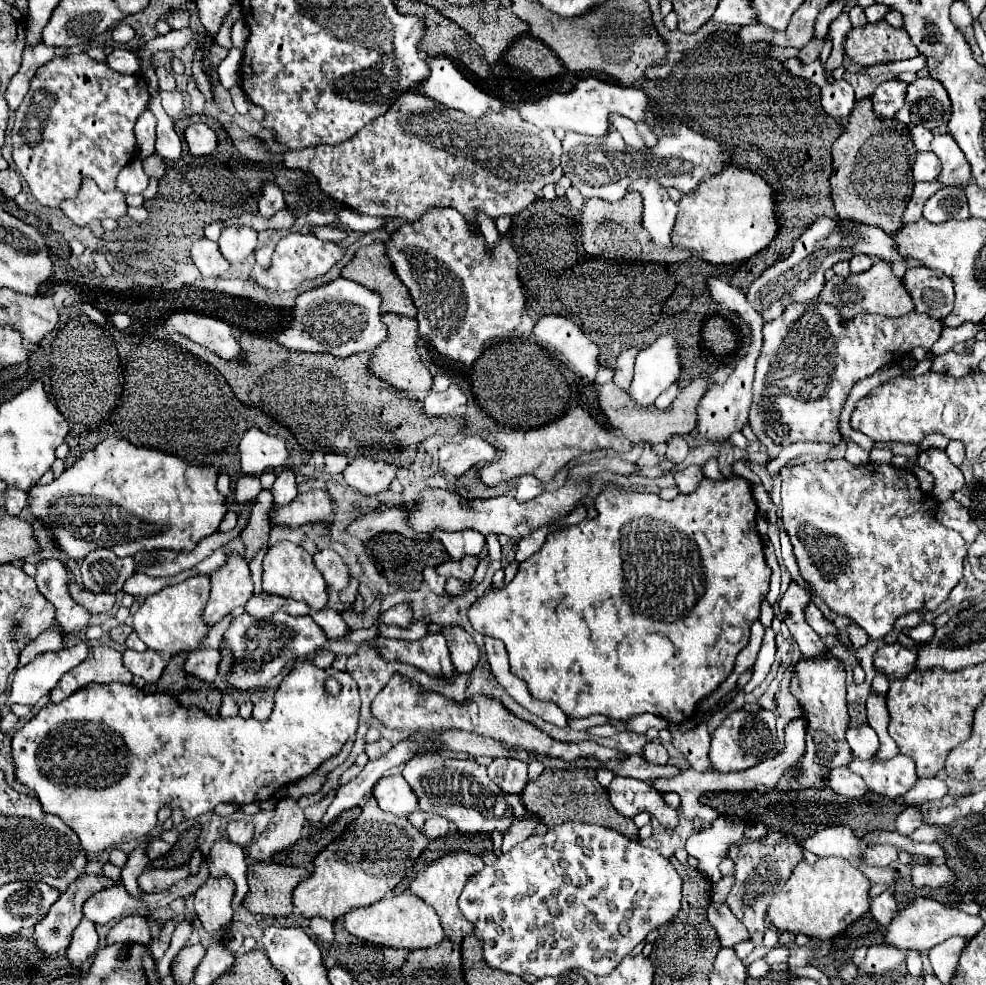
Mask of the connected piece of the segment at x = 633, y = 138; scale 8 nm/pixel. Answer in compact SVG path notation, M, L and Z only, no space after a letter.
M614 114L614 118L610 118L612 126L622 134L624 140L630 140L630 144L642 144L642 136L636 132L634 122L630 122L630 118L622 118L620 114Z

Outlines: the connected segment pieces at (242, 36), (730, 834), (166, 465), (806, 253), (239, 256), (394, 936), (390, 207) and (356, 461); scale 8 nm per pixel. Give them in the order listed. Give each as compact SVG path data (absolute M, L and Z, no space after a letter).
M238 20L234 26L232 26L232 44L236 48L244 48L246 46L246 40L248 40L248 26L244 24L244 20Z
M719 816L710 828L698 830L686 840L686 850L700 860L698 870L710 882L716 882L720 880L718 864L728 856L728 848L740 840L744 840L744 822L740 818Z
M106 438L84 454L76 464L66 468L60 478L48 486L36 484L28 490L30 514L50 532L54 548L72 560L86 558L92 550L110 548L118 558L134 556L142 550L192 550L200 538L218 530L226 514L226 500L216 490L218 472L210 466L196 466L180 458L130 444L128 440Z
M822 216L796 240L794 250L790 252L788 258L782 258L774 266L766 268L762 276L750 284L748 302L764 318L764 322L774 320L784 312L788 304L810 302L818 298L824 284L824 272L840 260L850 260L854 254L868 254L888 262L900 260L900 254L892 250L892 238L884 234L880 228L848 220L834 222L828 216Z
M228 228L222 230L220 238L218 238L218 246L222 256L230 262L230 264L238 264L244 262L256 248L256 230L252 228Z
M402 892L392 898L382 898L366 908L350 910L344 916L344 928L366 942L390 946L390 948L416 950L424 946L436 946L444 940L444 930L436 912L424 900L420 900L410 892Z
M406 92L386 114L370 122L370 126L362 128L354 138L336 146L312 146L286 152L284 166L312 172L324 194L360 214L414 222L422 216L426 206L454 206L470 224L474 224L472 218L478 210L484 210L494 221L503 215L514 216L522 212L540 196L542 186L560 180L564 174L560 156L562 144L554 132L538 130L534 124L524 122L516 112L472 118L464 112L434 104L434 100L416 92Z
M358 454L344 470L344 480L350 488L374 496L378 492L388 490L388 484L394 480L396 470L396 466L390 466L382 460Z

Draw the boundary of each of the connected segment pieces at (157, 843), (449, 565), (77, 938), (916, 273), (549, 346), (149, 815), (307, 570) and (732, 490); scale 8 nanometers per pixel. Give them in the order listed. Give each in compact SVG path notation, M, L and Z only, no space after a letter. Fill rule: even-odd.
M152 838L148 844L146 844L146 856L150 858L150 860L154 860L154 858L158 858L158 856L164 856L166 852L170 850L170 844L166 844L164 840L160 840L160 838Z
M466 556L462 560L448 560L440 566L436 566L436 572L444 578L454 576L454 578L460 578L460 580L470 580L476 572L476 566L478 566L478 558Z
M84 918L78 924L78 928L74 930L66 956L72 964L78 964L78 962L84 962L86 958L90 958L90 954L94 954L96 948L98 948L98 934L94 932L94 926L90 924L90 921Z
M908 268L902 278L904 288L910 292L916 312L930 314L932 318L946 318L954 306L952 280L942 272L928 268Z
M542 316L534 326L534 336L546 350L562 354L564 362L586 380L596 378L598 346L570 320L562 316Z
M298 662L292 668L292 672L280 682L280 686L276 690L276 698L274 698L274 710L272 710L272 714L266 722L256 722L254 718L244 720L240 716L212 718L198 708L180 706L176 700L172 700L166 694L144 694L134 684L118 684L118 682L116 684L114 682L112 684L90 684L90 686L84 686L82 690L76 690L70 698L66 698L58 704L48 702L32 720L28 720L12 738L12 756L14 756L14 762L16 762L16 778L36 792L44 812L60 816L78 834L86 854L102 854L106 848L112 848L112 846L116 848L122 842L132 842L136 838L142 838L148 832L152 832L156 828L156 814L164 804L170 804L172 808L180 806L184 810L186 818L196 818L200 814L212 812L216 808L216 804L220 804L220 802L248 804L248 802L260 802L260 800L272 798L272 794L280 786L314 772L324 760L338 754L342 750L342 746L348 742L348 738L354 736L354 732L356 732L358 712L360 712L360 696L358 696L358 686L352 680L352 676L348 672L342 672L342 670L336 670L336 668L324 668L322 670L322 668L314 666L312 662ZM328 676L334 676L342 684L342 692L338 696L330 696L324 690L324 680Z
M278 542L266 550L264 562L262 562L264 574L262 574L262 586L266 592L282 596L282 598L294 598L304 600L312 608L324 608L326 606L326 582L322 574L318 574L312 556L298 544L292 542Z
M740 476L722 480L702 478L694 492L678 494L674 500L662 500L658 494L652 492L630 492L616 484L606 484L602 486L602 492L596 496L594 506L598 510L596 518L548 534L544 546L534 556L520 562L518 574L510 584L506 584L504 588L490 586L470 606L468 620L476 632L500 638L506 644L512 672L528 684L536 700L554 702L568 718L606 714L612 720L630 720L634 716L648 712L680 724L688 716L692 716L696 704L710 692L714 692L732 672L736 654L748 644L750 626L754 620L758 620L762 600L766 598L768 592L772 570L766 564L762 552L764 550L762 538L756 530L758 506L752 496L752 484L750 480Z

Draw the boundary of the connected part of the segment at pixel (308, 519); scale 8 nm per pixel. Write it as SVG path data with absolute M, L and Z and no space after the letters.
M308 490L298 494L290 504L284 506L272 506L268 512L268 520L272 526L288 526L288 528L300 528L306 524L318 524L326 522L334 512L334 504L328 498L328 492L324 490Z

